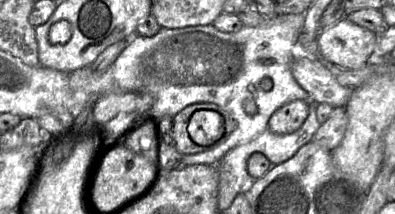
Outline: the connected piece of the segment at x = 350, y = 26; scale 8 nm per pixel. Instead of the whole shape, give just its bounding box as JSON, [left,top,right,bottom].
[317,17,378,69]

